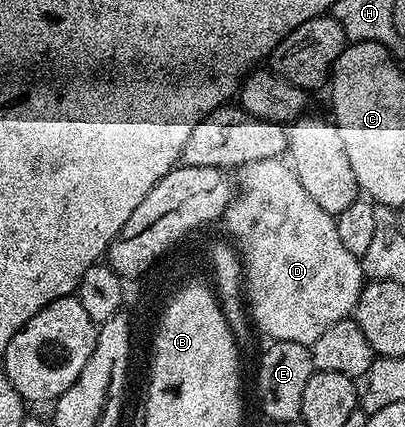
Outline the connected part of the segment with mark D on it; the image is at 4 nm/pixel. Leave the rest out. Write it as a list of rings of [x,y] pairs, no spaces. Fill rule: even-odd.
[[[282,158],[245,162],[237,167],[236,193],[226,206],[225,233],[242,262],[244,298],[253,325],[276,342],[299,342],[310,346],[332,324],[353,315],[364,285],[362,263],[340,241],[335,215],[324,212],[296,176],[293,166]]]

